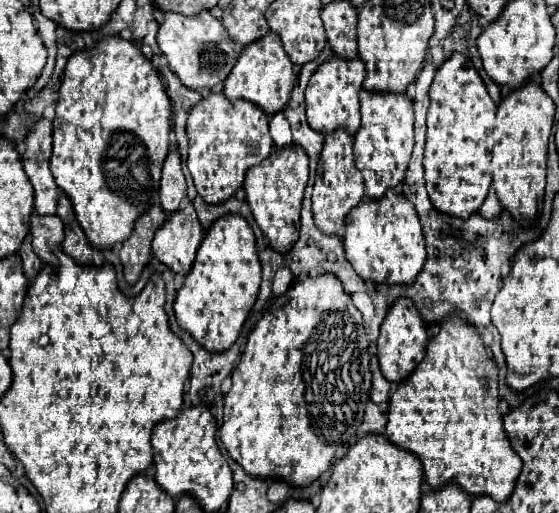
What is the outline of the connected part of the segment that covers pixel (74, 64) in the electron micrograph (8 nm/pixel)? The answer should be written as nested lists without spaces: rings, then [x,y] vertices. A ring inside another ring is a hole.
[[[118,35],[106,37],[90,55],[84,57],[80,51],[68,59],[58,89],[50,171],[56,185],[72,201],[76,219],[92,247],[112,249],[116,243],[124,243],[130,237],[136,219],[152,205],[160,203],[160,171],[170,149],[170,115],[172,105],[166,85],[136,43]]]

